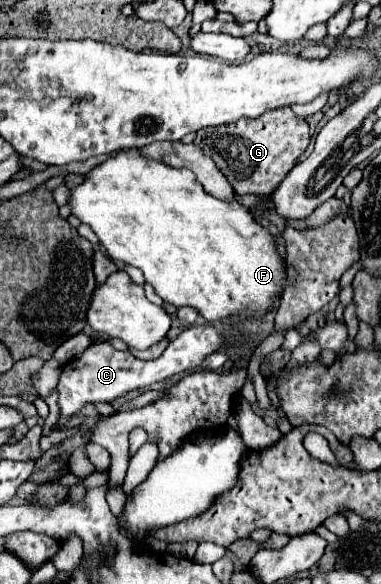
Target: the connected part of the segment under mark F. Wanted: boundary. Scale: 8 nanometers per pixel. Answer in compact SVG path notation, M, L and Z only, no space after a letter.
M138 148L122 150L94 166L84 176L84 182L70 190L68 208L82 224L94 230L114 262L140 268L146 282L164 302L176 308L192 306L210 322L224 322L234 314L240 318L262 316L270 308L272 298L282 294L286 282L284 260L276 252L270 232L252 218L248 208L240 202L228 206L228 202L212 198L190 170L146 158Z

